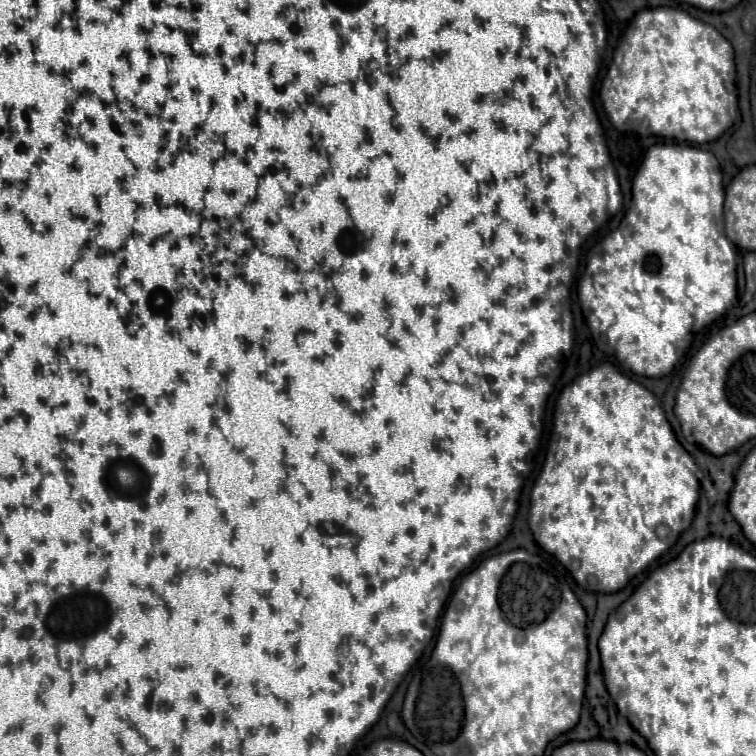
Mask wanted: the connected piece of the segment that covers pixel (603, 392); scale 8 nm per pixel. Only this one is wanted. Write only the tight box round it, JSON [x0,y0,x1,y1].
[528,365,702,593]

